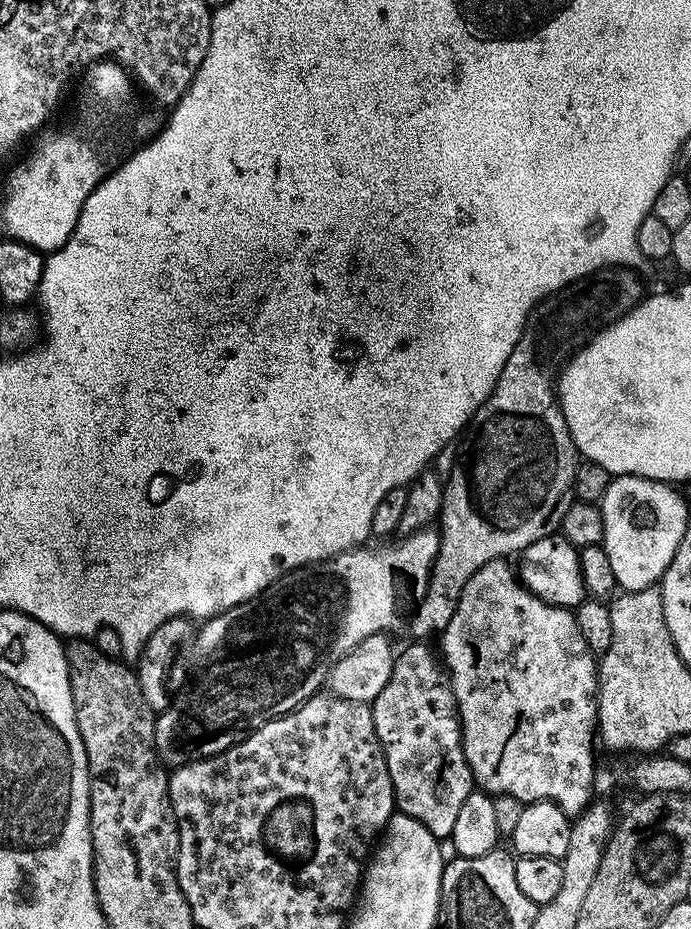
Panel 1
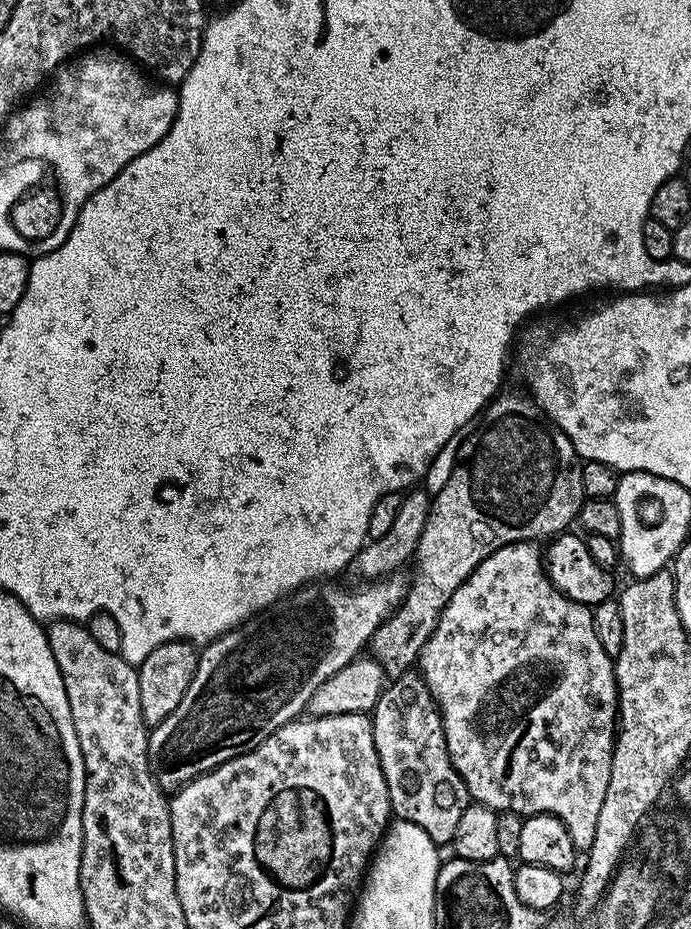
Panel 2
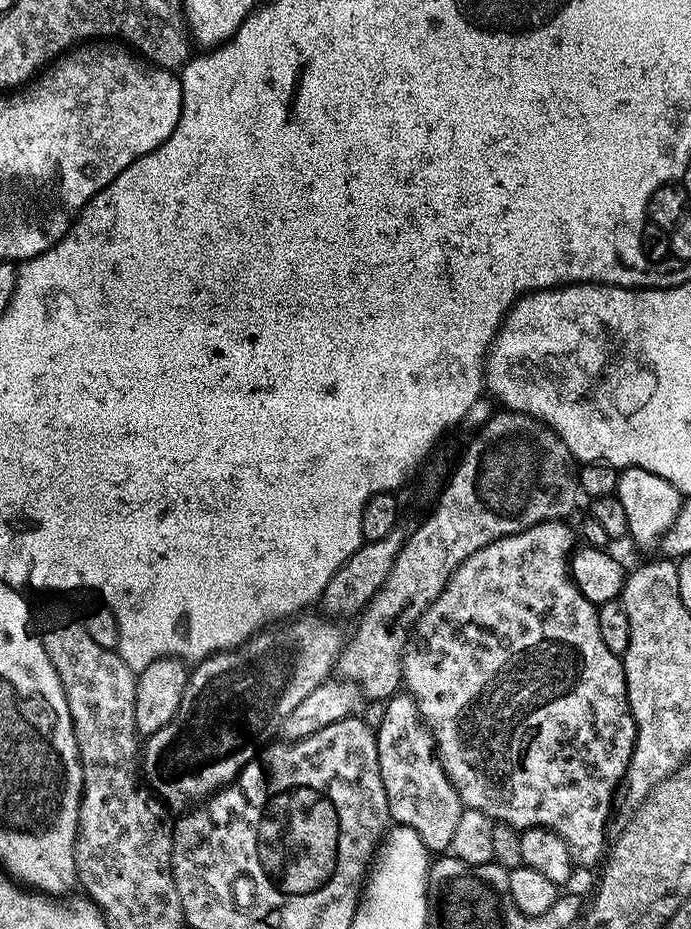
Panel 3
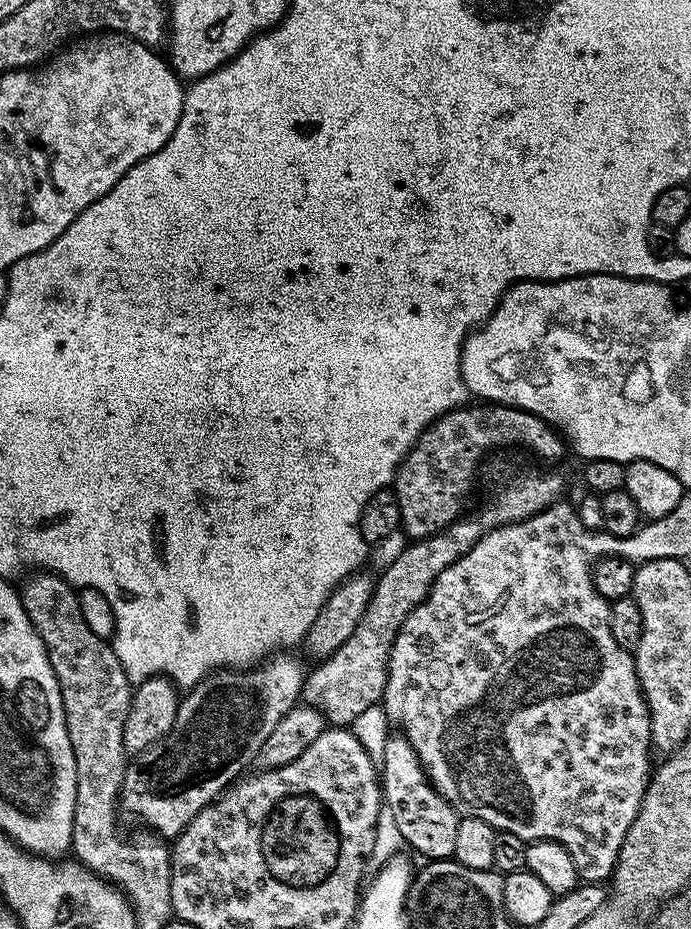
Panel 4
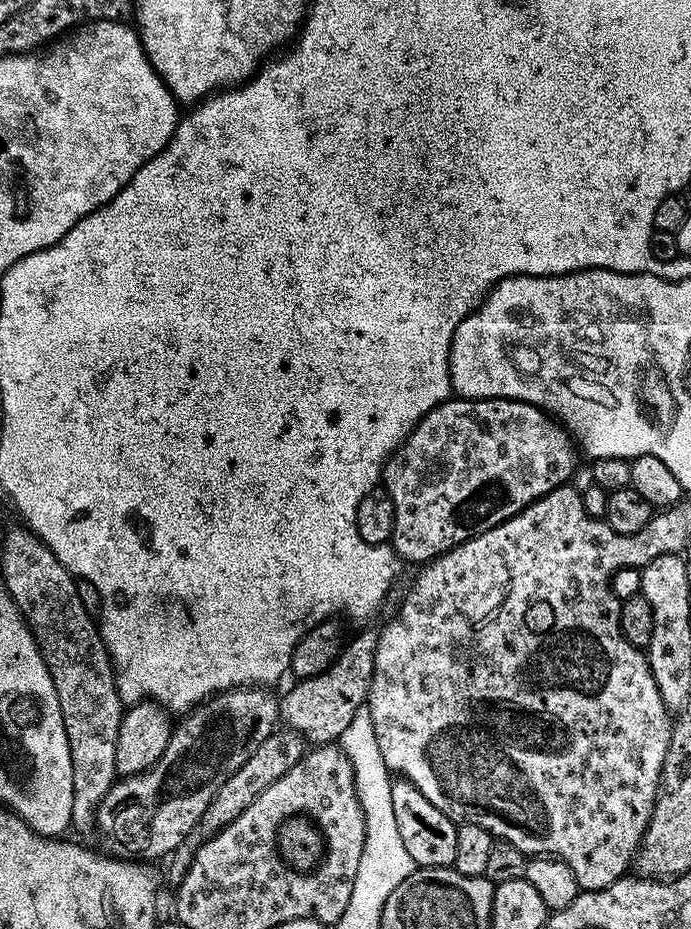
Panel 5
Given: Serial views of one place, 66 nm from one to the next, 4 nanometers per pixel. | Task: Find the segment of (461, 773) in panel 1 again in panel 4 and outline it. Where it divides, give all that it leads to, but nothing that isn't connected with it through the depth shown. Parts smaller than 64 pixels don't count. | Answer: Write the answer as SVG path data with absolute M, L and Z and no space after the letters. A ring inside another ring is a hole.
M392 734L386 740L378 779L383 807L394 818L401 841L407 846L409 844L418 855L425 856L425 861L449 859L454 850L454 834L458 831L458 813L436 793L436 788L424 772L424 765L403 735Z

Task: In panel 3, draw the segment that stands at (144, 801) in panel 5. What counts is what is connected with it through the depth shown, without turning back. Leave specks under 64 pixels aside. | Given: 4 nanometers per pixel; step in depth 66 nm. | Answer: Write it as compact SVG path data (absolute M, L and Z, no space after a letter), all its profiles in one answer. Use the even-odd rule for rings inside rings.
M297 614L273 622L267 628L261 628L240 647L214 652L191 669L178 714L174 714L162 730L147 737L142 744L143 779L145 776L152 780L151 791L162 798L169 809L187 809L193 802L199 802L217 788L231 783L237 773L257 759L265 745L279 733L286 716L315 687L333 675L336 660L346 643L346 632L327 615L308 615Z

